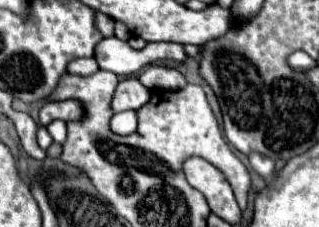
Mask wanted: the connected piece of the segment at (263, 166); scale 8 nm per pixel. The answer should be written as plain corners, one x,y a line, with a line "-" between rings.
249,154
249,164
251,164
251,168
259,174
259,176
263,176
263,178
267,178
267,176
271,176
273,174
273,170
275,170
275,162
271,160
271,158
265,158
263,154

